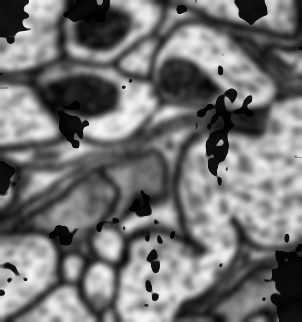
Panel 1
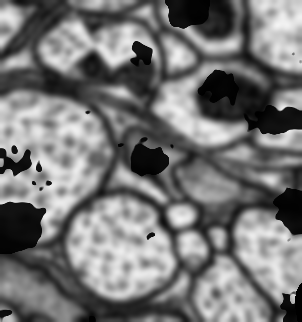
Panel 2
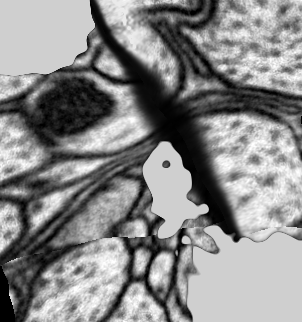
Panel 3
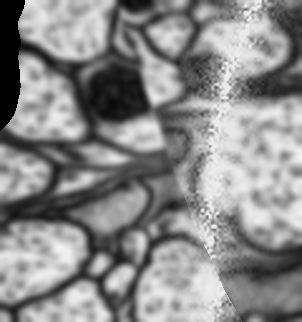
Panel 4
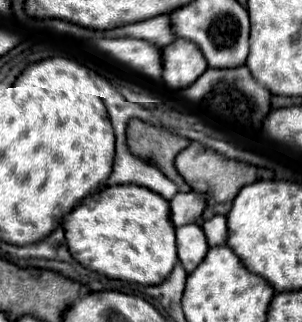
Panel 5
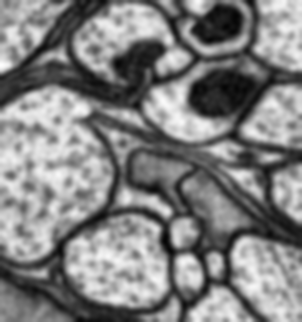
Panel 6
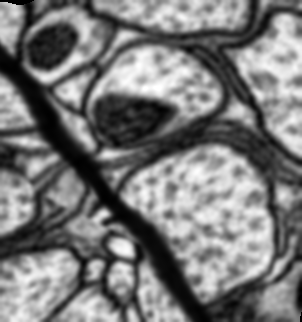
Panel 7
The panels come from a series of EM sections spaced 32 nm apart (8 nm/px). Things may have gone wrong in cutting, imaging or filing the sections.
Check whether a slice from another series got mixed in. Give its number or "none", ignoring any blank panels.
none

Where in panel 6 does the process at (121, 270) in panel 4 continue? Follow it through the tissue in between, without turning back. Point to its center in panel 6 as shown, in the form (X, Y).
(188, 279)

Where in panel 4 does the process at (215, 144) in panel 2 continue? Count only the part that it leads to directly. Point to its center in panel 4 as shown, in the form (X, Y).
(129, 104)

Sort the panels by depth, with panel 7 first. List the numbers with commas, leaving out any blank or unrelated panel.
7, 2, 1, 6, 5, 3, 4

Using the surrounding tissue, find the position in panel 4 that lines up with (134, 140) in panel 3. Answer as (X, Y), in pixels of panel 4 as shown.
(152, 149)

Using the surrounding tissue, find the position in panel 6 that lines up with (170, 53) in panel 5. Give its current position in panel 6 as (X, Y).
(181, 26)

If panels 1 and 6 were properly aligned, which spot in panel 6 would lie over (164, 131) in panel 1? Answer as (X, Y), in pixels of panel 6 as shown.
(127, 132)

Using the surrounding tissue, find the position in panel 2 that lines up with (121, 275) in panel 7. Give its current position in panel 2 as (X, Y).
(193, 247)

